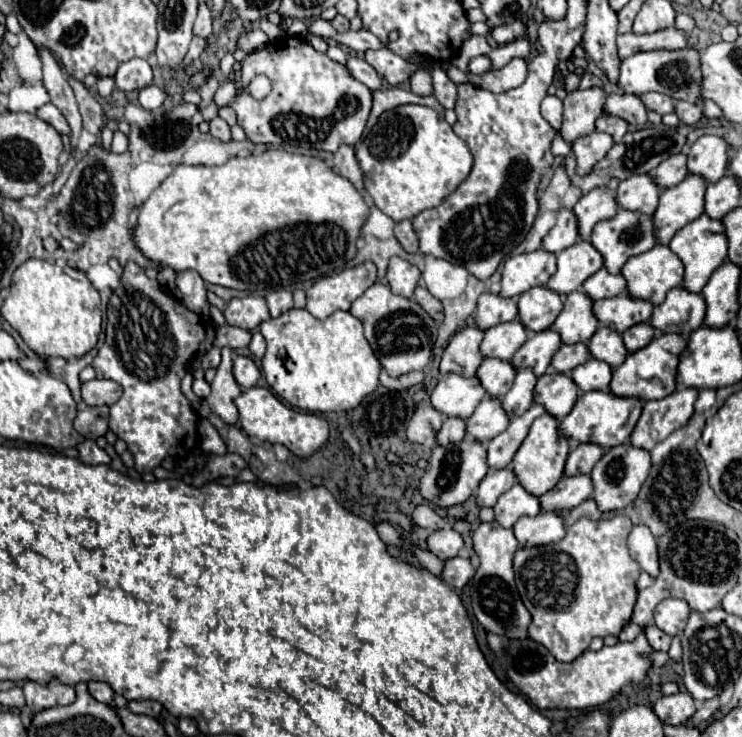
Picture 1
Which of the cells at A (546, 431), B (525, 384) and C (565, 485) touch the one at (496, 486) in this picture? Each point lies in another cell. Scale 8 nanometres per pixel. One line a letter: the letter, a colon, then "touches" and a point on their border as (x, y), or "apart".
A: touches (514, 473)
B: apart
C: apart

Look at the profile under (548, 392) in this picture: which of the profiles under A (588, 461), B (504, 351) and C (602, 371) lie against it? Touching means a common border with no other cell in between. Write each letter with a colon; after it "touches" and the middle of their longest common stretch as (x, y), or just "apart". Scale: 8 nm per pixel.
A: apart
B: apart
C: touches (575, 383)

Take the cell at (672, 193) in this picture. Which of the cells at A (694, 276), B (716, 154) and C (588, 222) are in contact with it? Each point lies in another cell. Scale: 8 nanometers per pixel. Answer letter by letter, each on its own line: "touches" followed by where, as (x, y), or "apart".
A: touches (684, 226)
B: touches (701, 176)
C: apart

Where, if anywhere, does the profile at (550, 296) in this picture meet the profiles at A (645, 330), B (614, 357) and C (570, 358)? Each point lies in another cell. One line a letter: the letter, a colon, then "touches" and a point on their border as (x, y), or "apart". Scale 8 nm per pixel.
A: apart
B: apart
C: apart

